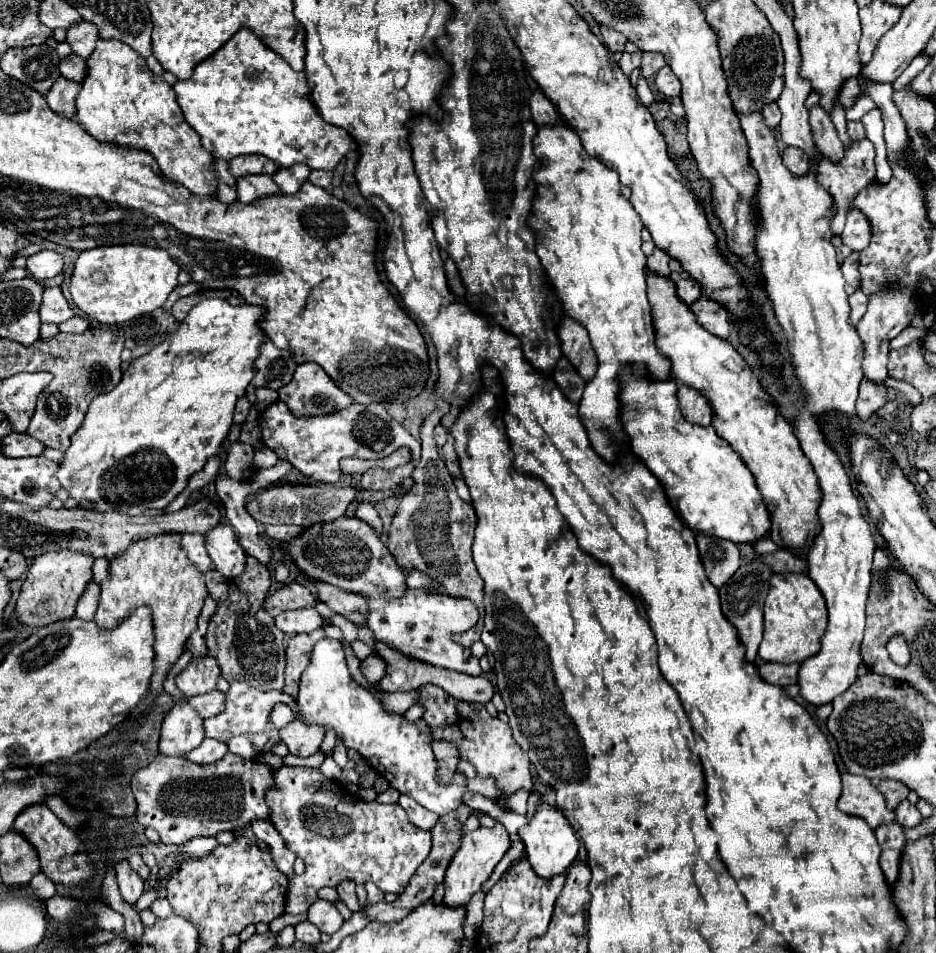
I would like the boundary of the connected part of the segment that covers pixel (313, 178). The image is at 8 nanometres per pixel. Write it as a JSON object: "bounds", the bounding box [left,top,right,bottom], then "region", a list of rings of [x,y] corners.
{"bounds":[309,171,333,187],"region":[[[311,171],[311,175],[309,175],[309,181],[313,183],[313,185],[321,185],[321,187],[329,187],[331,185],[331,177],[333,177],[333,173],[331,171]]]}

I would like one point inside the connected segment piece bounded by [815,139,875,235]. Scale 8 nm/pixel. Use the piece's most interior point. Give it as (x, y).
(845, 178)

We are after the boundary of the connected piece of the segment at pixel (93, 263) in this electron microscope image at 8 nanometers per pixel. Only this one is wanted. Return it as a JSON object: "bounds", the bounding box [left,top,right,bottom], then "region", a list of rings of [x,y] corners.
{"bounds":[69,245,179,325],"region":[[[113,245],[83,251],[75,261],[69,293],[75,307],[89,319],[115,325],[159,309],[177,287],[179,265],[167,251],[145,245]]]}

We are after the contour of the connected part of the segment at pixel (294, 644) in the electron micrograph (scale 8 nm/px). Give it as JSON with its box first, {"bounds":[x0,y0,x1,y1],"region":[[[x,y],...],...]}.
{"bounds":[283,629,323,697],"region":[[[315,629],[311,633],[299,633],[289,639],[287,645],[287,669],[285,669],[285,687],[283,693],[295,697],[299,687],[299,677],[305,671],[309,659],[311,659],[311,647],[323,639],[323,629]]]}

